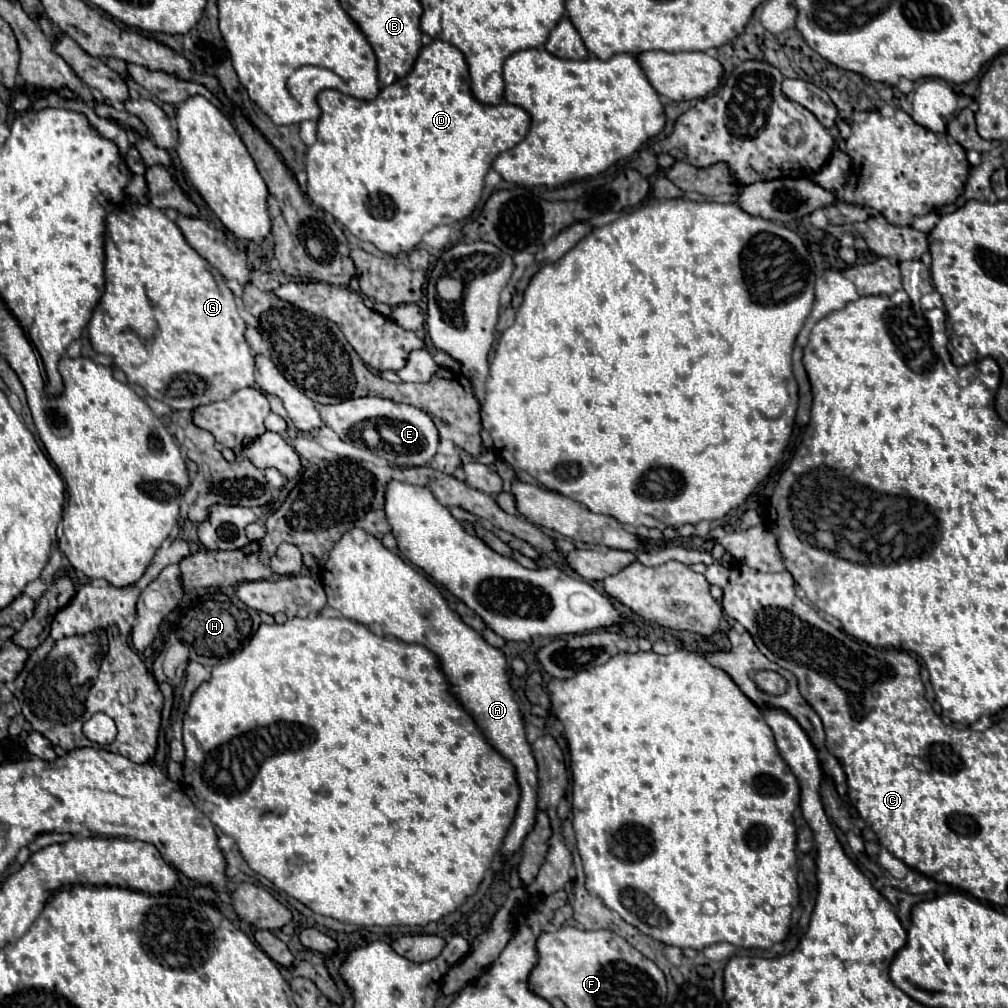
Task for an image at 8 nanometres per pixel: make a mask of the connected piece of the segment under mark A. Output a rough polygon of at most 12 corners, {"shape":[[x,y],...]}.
{"shape":[[349,530],[327,606],[437,654],[517,770],[501,860],[535,826],[537,764],[505,654],[379,538]]}

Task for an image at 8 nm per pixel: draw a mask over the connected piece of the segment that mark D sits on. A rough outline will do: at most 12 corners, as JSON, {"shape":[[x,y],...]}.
{"shape":[[443,40],[319,92],[307,194],[397,256],[468,219],[531,116]]}

